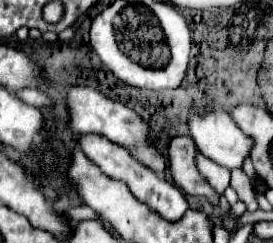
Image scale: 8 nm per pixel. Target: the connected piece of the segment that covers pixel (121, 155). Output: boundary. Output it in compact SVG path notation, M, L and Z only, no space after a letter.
M81 135L79 137L79 147L81 151L95 163L101 167L101 171L117 181L123 181L127 183L129 191L133 193L133 197L145 205L149 205L155 213L159 213L159 217L163 217L165 221L177 221L183 217L183 211L187 209L187 203L185 203L185 197L183 193L169 181L165 181L165 177L157 175L155 171L139 165L131 153L127 153L125 147L121 145L113 145L111 141L107 141L107 137L101 137L101 135Z

